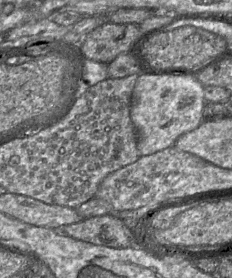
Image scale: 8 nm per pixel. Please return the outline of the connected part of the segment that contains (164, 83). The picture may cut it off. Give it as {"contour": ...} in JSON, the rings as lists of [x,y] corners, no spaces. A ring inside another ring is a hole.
{"contour":[[[138,74],[130,104],[130,118],[137,137],[140,156],[172,147],[184,133],[196,129],[203,121],[205,87],[197,77],[168,74]]]}

